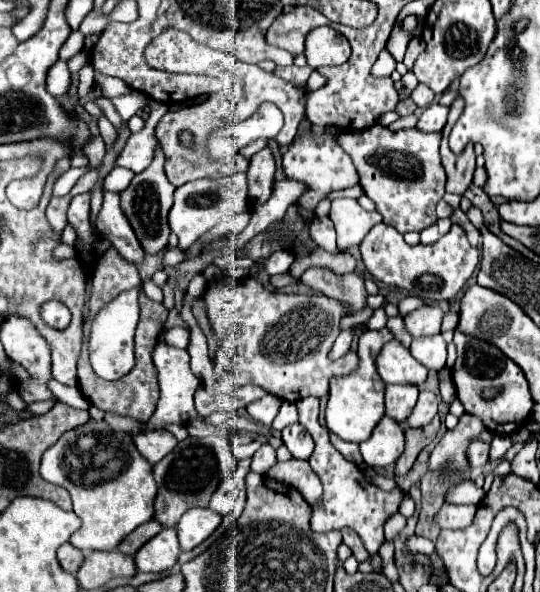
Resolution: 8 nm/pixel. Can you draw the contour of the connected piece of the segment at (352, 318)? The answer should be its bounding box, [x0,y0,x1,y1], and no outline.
[342,305,374,329]

